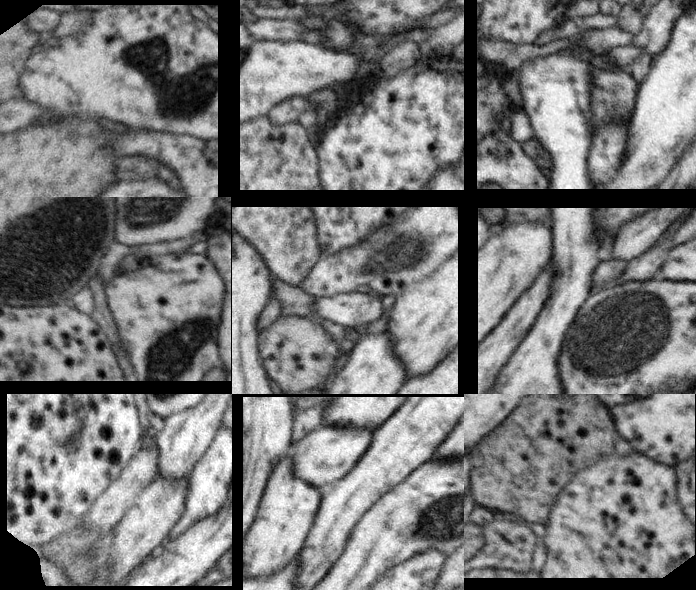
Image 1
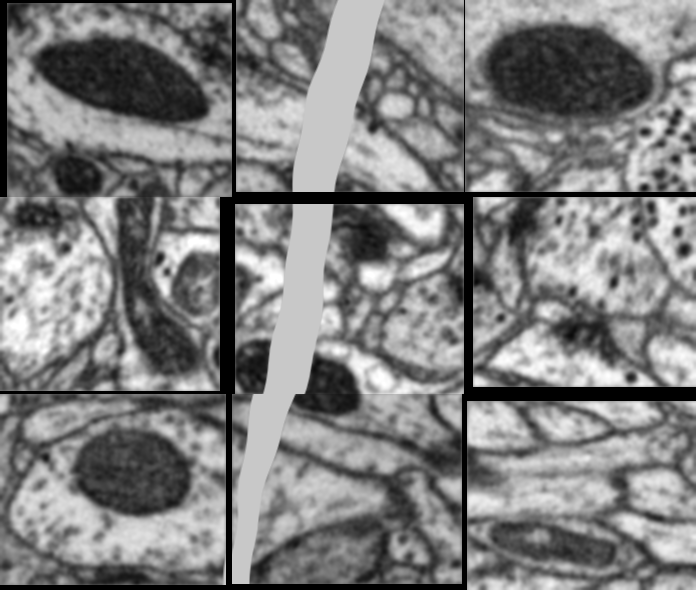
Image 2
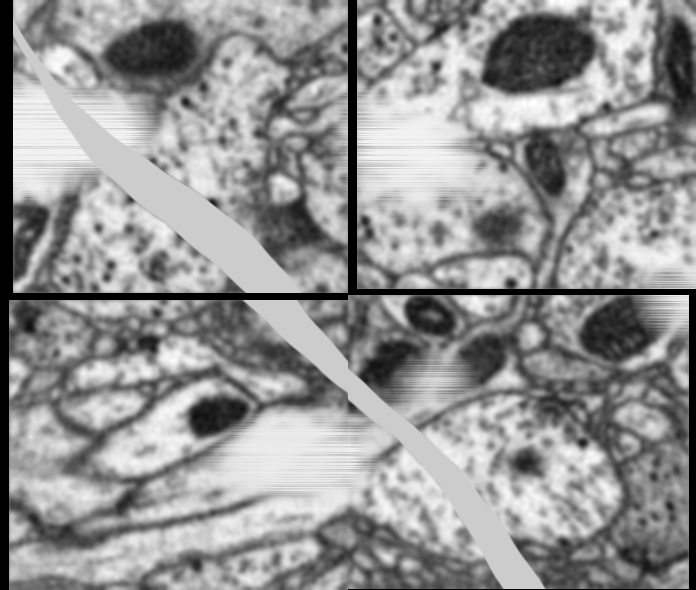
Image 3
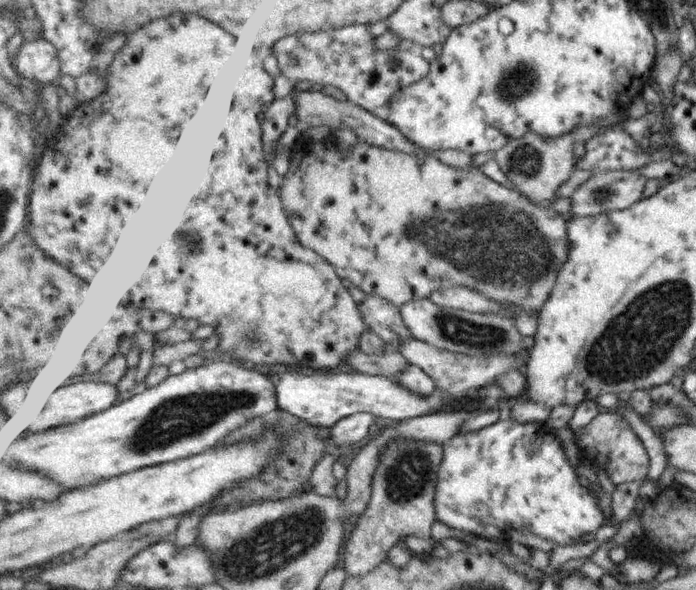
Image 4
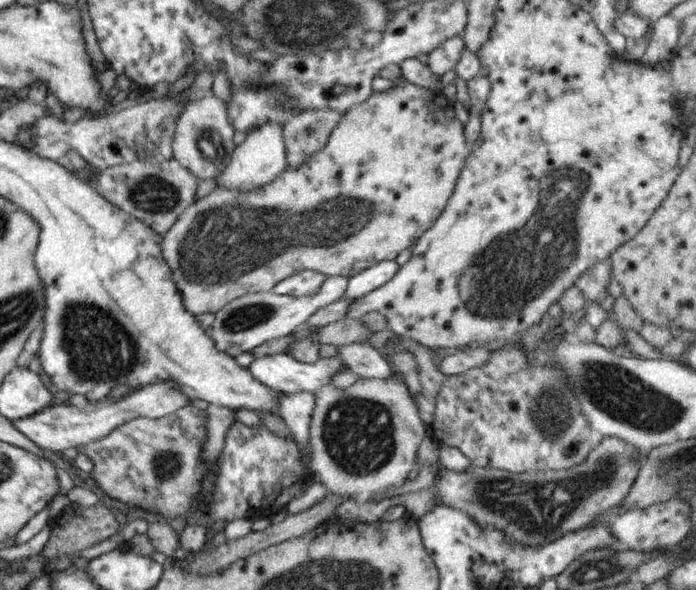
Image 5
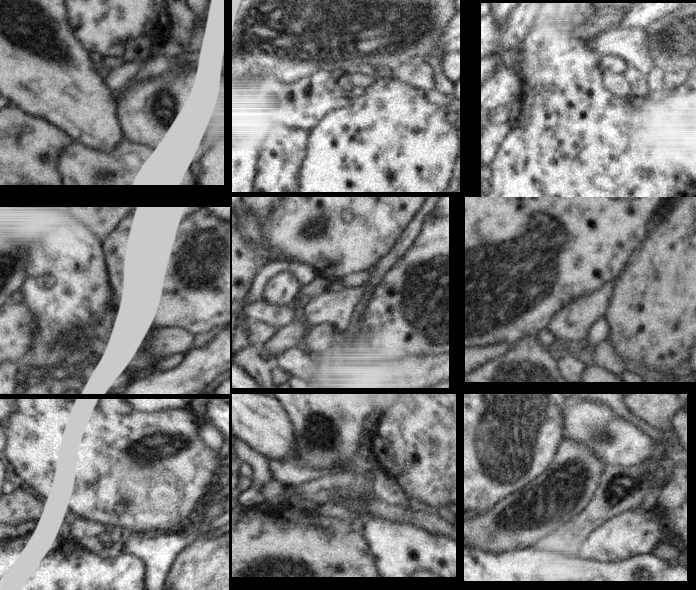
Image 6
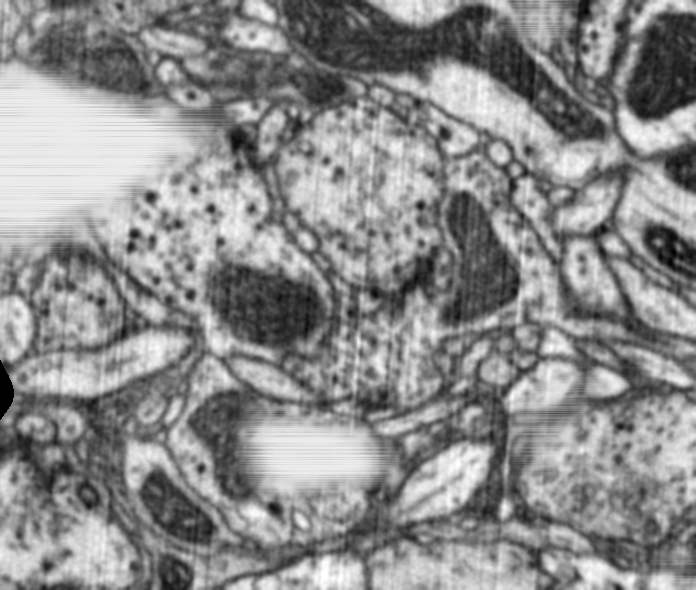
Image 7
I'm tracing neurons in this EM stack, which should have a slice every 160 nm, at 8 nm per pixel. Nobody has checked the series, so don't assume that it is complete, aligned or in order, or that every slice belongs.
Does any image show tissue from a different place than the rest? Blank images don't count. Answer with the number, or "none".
none

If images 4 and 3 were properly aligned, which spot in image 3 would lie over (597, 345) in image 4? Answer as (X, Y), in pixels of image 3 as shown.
(586, 328)

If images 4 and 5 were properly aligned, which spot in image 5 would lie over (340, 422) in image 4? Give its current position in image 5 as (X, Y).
(417, 388)

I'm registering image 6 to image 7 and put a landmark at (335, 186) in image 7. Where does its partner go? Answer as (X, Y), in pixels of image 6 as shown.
(418, 166)

